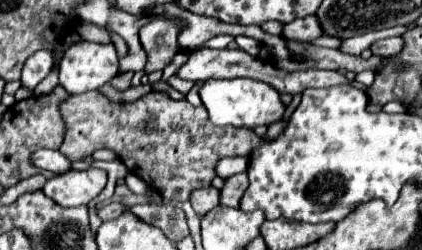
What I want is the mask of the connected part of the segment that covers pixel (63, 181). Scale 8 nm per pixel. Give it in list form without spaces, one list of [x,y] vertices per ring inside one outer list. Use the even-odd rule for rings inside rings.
[[[97,168],[69,170],[47,180],[43,192],[59,206],[83,206],[101,194],[107,184],[107,172]]]

